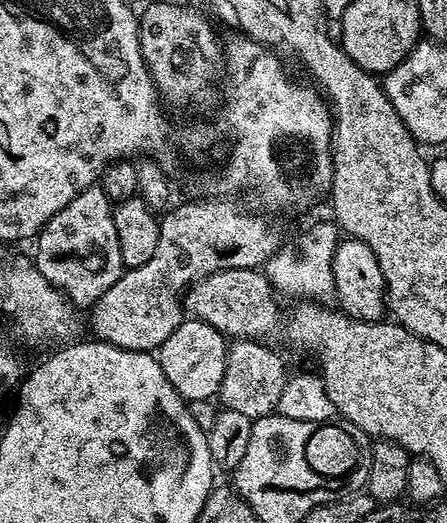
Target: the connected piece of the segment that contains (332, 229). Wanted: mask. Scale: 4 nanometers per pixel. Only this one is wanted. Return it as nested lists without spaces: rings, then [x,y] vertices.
[[[333,220],[318,221],[310,225],[299,237],[285,242],[281,249],[271,255],[264,266],[266,278],[279,294],[291,293],[298,299],[326,299],[334,293],[332,261],[338,250],[340,230]]]

